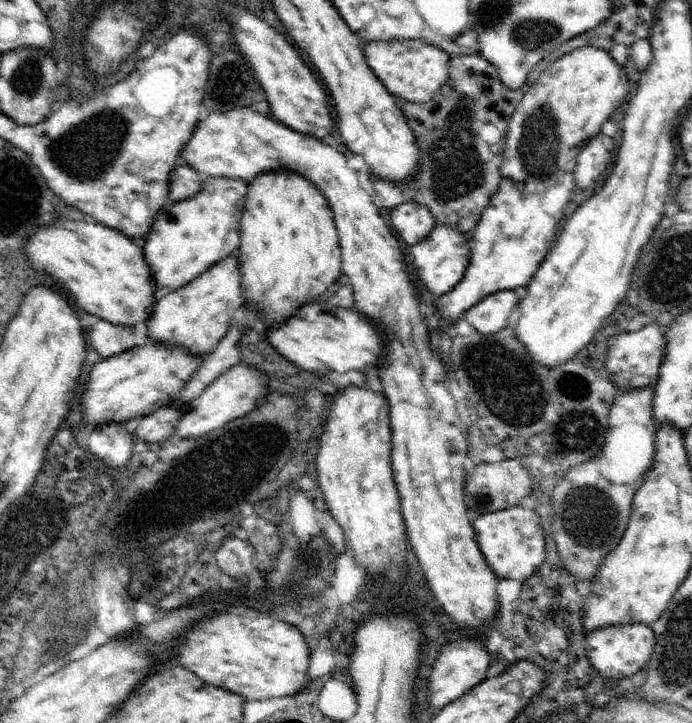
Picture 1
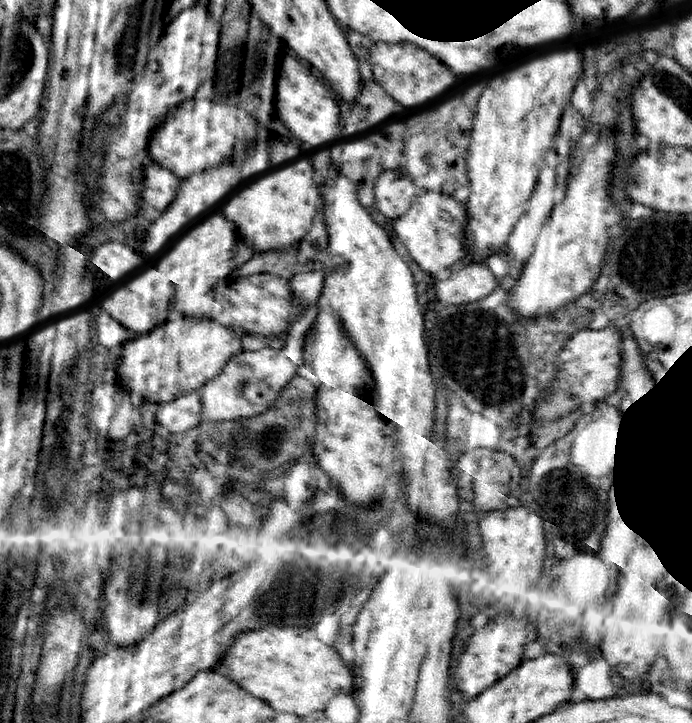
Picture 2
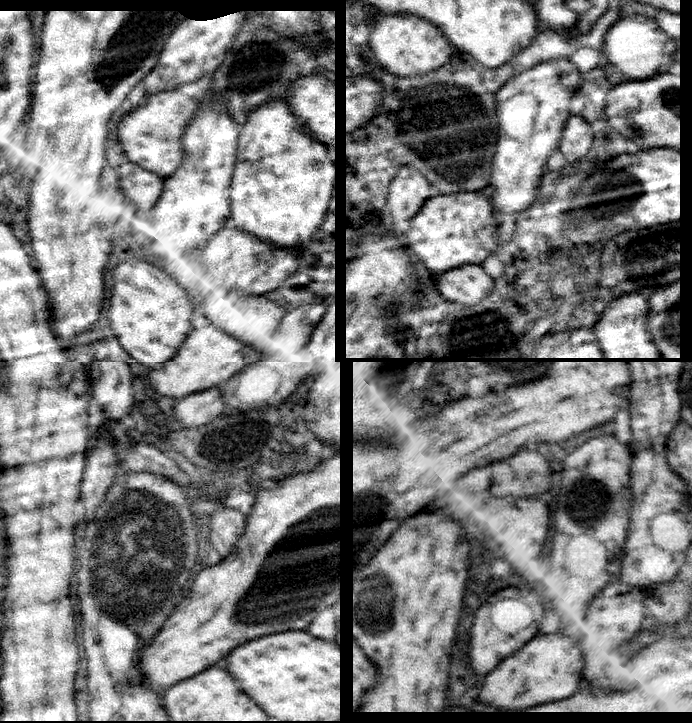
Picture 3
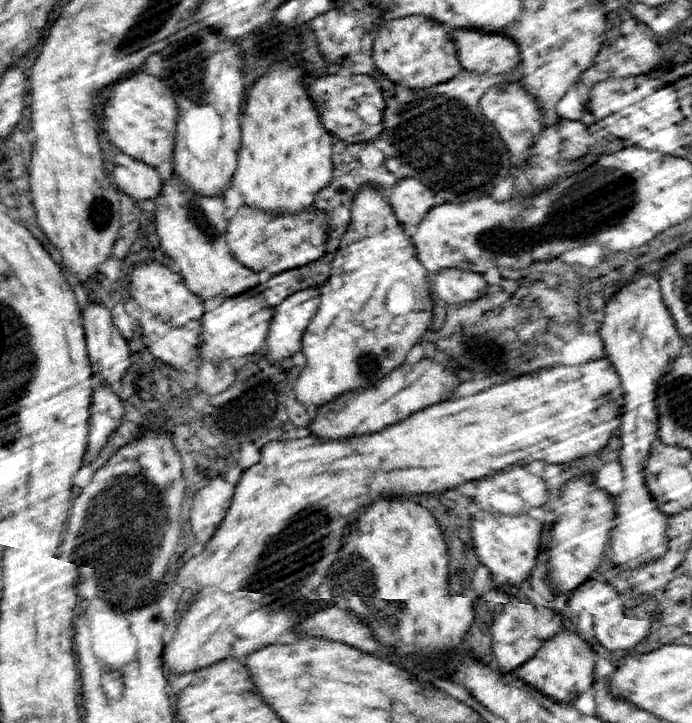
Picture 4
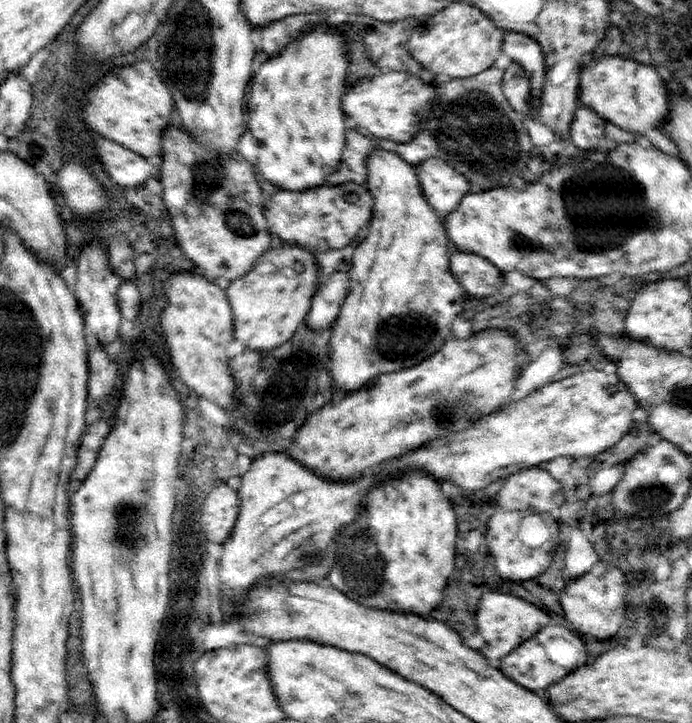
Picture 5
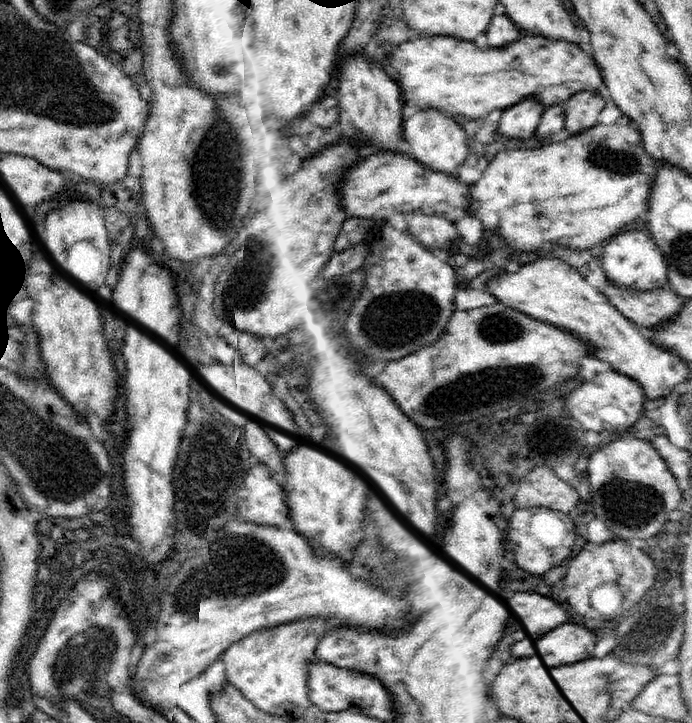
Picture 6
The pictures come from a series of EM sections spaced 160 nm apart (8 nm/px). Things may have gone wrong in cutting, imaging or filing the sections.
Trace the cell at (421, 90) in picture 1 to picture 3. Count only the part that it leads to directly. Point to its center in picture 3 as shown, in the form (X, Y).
(406, 45)

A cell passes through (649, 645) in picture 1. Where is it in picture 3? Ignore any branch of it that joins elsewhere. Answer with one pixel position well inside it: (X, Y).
(615, 614)

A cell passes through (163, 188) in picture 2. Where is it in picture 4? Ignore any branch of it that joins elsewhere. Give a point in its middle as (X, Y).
(138, 180)

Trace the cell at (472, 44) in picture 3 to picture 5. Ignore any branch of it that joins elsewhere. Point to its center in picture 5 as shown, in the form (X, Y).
(526, 51)

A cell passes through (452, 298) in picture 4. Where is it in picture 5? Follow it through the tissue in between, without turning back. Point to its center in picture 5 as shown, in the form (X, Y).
(480, 279)

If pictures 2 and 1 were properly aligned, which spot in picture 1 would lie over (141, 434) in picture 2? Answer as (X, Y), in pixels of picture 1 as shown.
(142, 436)

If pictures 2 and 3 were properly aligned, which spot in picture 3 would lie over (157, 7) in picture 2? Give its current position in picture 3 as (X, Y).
(155, 15)

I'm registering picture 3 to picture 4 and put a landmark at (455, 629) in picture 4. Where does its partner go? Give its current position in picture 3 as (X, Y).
(438, 619)

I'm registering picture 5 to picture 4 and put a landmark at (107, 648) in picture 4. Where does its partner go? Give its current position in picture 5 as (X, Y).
(106, 640)

